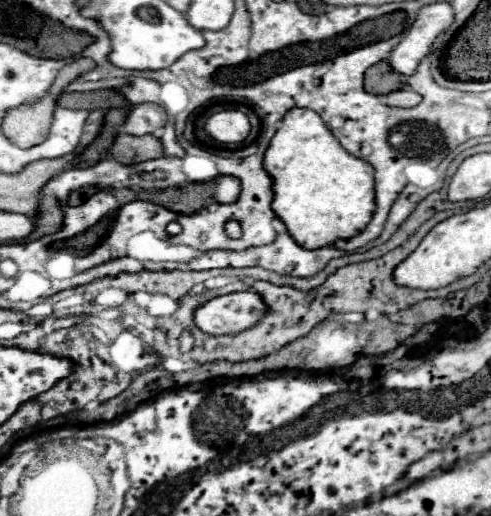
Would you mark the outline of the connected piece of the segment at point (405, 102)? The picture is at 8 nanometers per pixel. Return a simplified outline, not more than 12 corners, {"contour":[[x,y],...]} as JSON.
{"contour":[[397,90],[385,96],[387,106],[413,108],[421,96],[413,90]]}

